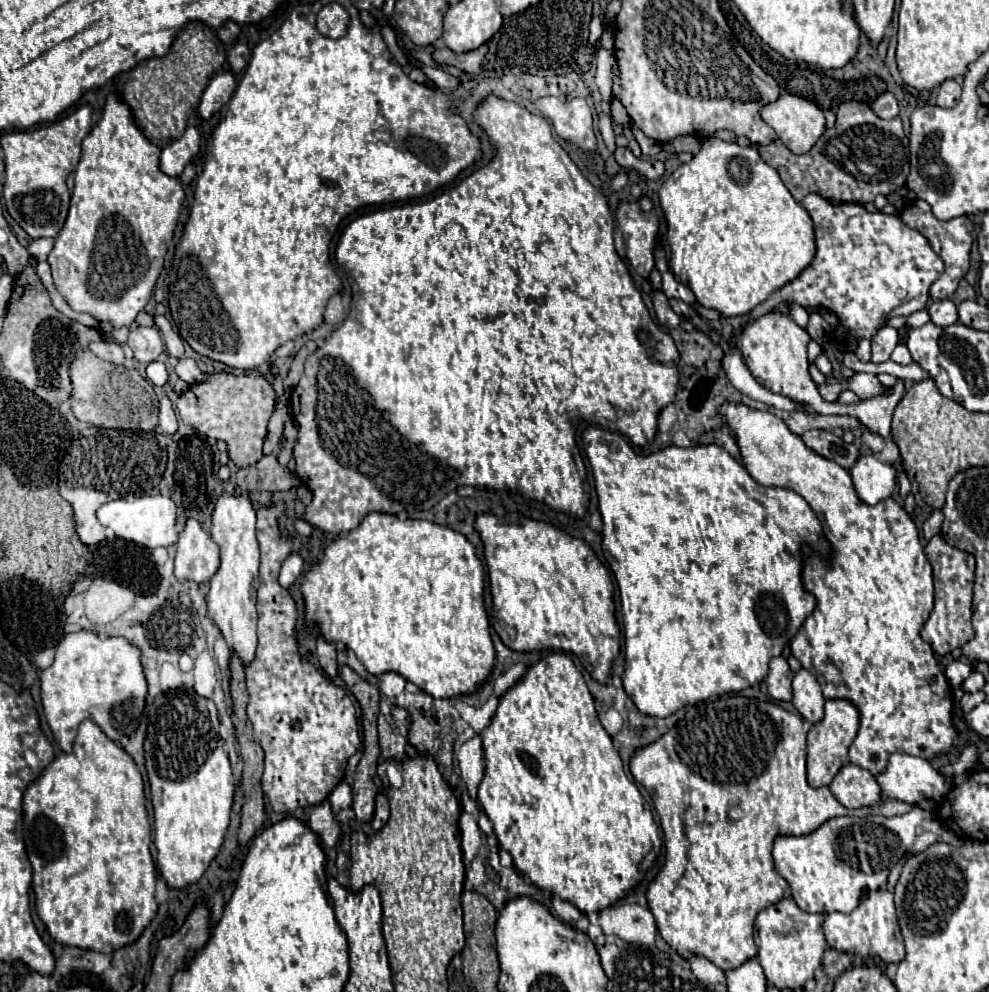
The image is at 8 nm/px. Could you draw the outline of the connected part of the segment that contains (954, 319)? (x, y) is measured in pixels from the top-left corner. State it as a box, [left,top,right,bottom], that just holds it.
[928,299,958,327]

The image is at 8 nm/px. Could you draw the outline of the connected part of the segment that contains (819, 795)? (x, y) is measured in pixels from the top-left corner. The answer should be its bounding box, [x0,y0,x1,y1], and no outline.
[630,695,914,971]

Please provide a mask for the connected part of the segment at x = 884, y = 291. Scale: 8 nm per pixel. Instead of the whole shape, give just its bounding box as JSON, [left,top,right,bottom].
[780,193,944,339]

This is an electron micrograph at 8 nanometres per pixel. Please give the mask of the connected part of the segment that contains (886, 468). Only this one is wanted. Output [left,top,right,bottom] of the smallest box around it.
[850,455,896,505]

